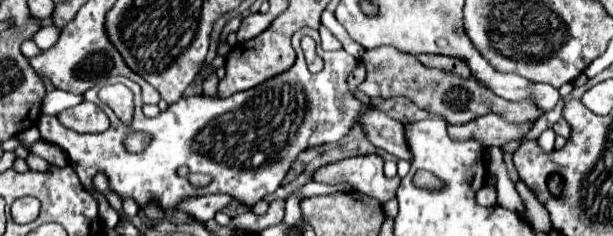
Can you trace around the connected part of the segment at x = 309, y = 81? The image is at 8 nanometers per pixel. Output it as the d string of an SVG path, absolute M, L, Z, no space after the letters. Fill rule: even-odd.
M299 29L293 35L293 41L297 41L297 59L287 71L263 81L257 87L233 93L225 99L215 95L181 97L155 119L147 119L141 113L143 101L140 86L127 77L119 77L119 82L125 83L133 91L135 109L131 129L145 131L153 137L151 145L143 153L125 151L123 137L127 135L127 127L107 105L99 101L98 82L85 93L85 99L93 101L107 113L111 127L103 133L77 133L63 127L57 117L41 115L41 139L59 145L67 153L71 167L79 175L83 187L89 191L95 191L91 185L93 175L103 171L109 177L111 189L119 197L133 197L141 207L151 199L157 199L163 209L175 211L181 201L211 193L235 195L235 199L253 207L279 187L301 151L325 143L335 145L351 131L363 111L369 109L369 105L355 99L347 89L347 77L355 69L357 59L351 57L345 49L321 51L325 67L321 73L313 75L309 73L303 51L299 47L303 35L311 35L317 43L321 43L317 29ZM185 169L189 173L209 173L215 179L207 187L187 189Z

